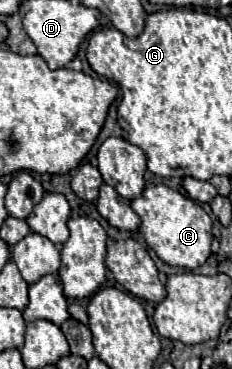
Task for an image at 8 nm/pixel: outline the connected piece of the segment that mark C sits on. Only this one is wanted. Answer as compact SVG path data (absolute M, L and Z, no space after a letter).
M150 185L136 197L132 203L134 213L140 217L140 231L148 243L148 247L168 265L196 269L210 257L210 241L212 241L212 219L210 215L190 197L166 187L166 185Z

